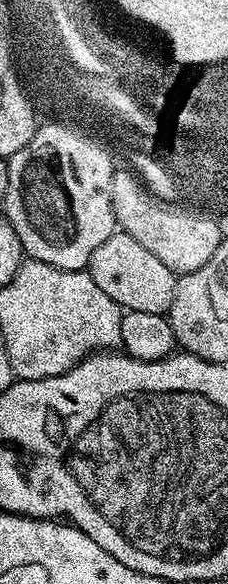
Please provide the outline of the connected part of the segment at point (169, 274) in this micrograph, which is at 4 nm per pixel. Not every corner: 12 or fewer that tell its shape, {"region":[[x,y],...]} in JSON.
{"region":[[116,231],[88,266],[124,311],[169,314],[178,277]]}

